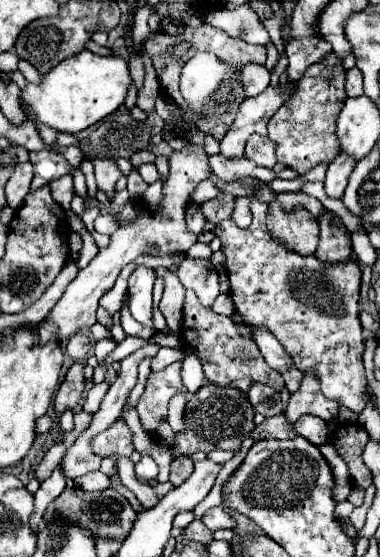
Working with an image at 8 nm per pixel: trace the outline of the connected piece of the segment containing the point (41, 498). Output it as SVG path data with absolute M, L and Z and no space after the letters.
M58 465L56 469L54 469L54 473L48 477L48 479L44 479L42 481L42 485L40 485L40 489L36 491L36 511L34 511L34 515L32 515L32 527L34 529L40 529L40 519L42 519L42 515L44 515L44 505L48 503L48 501L52 501L52 499L56 499L56 495L60 495L62 491L64 491L64 487L66 487L66 477L64 477L64 473L62 473L62 465Z

